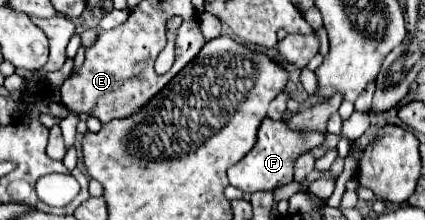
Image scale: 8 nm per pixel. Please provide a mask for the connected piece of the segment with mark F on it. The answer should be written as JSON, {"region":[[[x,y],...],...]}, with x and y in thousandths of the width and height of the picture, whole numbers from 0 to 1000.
{"region":[[[621,541],[621,559],[612,568],[607,650],[598,659],[598,677],[579,714],[569,714],[565,741],[536,768],[541,841],[574,877],[602,877],[602,868],[640,868],[659,841],[687,832],[696,723],[725,695],[729,677],[753,668],[762,650],[762,623],[767,623],[767,595],[696,595],[664,550]]]}

